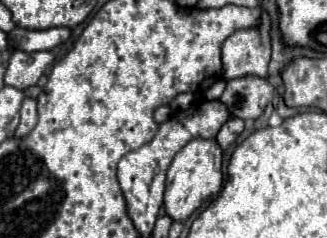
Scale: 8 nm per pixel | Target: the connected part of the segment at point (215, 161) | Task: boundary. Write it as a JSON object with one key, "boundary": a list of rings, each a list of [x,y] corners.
{"boundary":[[[191,140],[171,162],[165,182],[165,212],[175,222],[185,222],[195,210],[199,210],[209,198],[221,192],[223,174],[221,174],[223,152],[215,140]]]}

